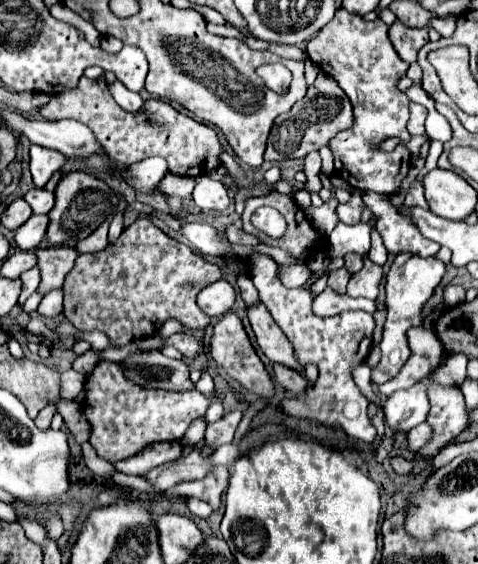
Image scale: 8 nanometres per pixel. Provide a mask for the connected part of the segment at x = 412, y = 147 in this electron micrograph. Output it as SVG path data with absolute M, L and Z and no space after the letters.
M422 135L422 136L411 136L410 140L406 142L406 147L409 150L411 154L412 161L415 161L416 158L419 156L419 151L421 146L428 140L428 136Z

